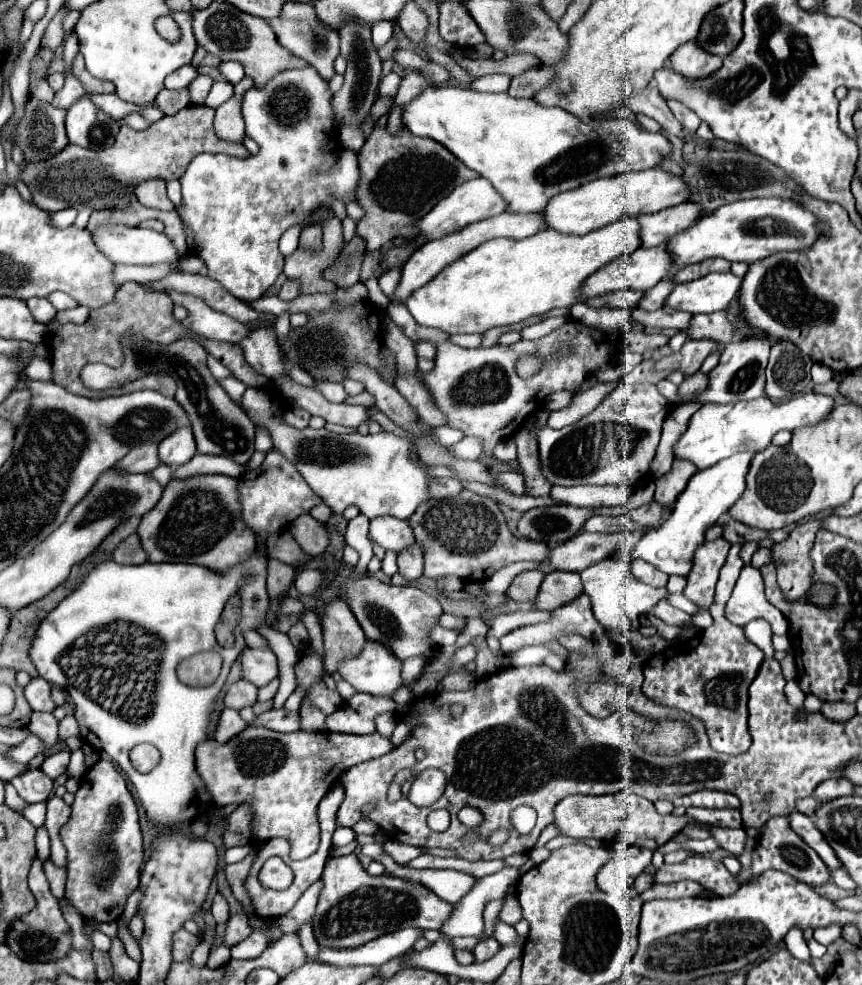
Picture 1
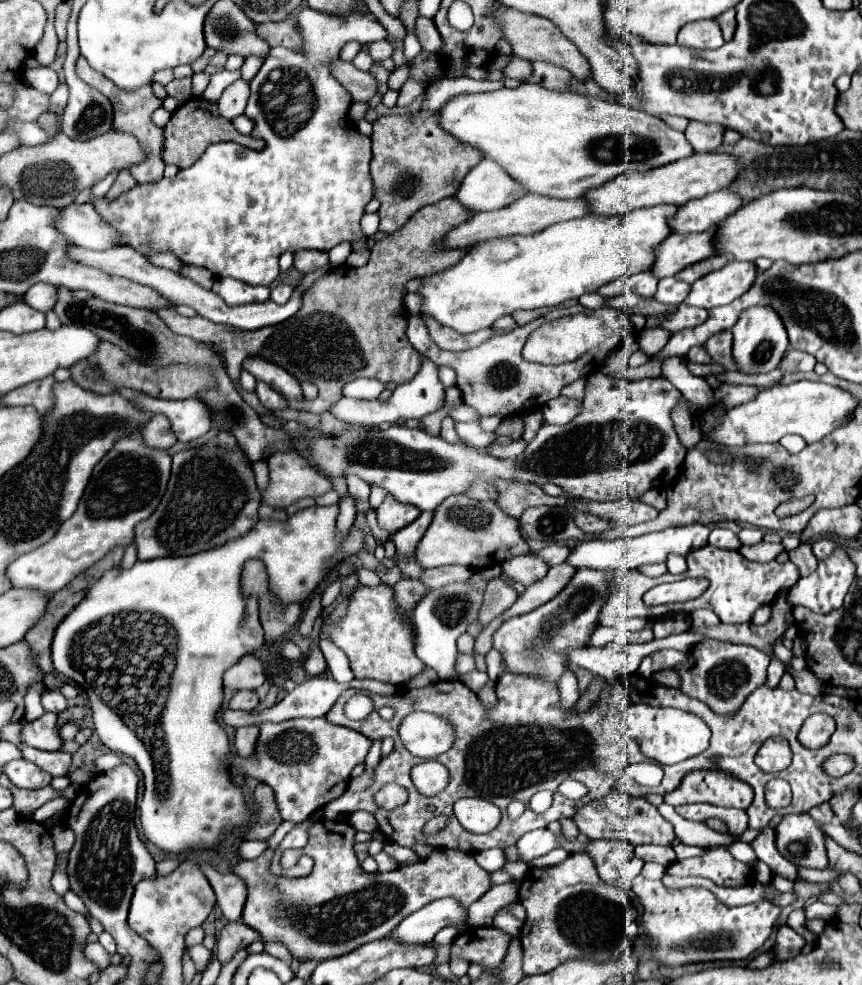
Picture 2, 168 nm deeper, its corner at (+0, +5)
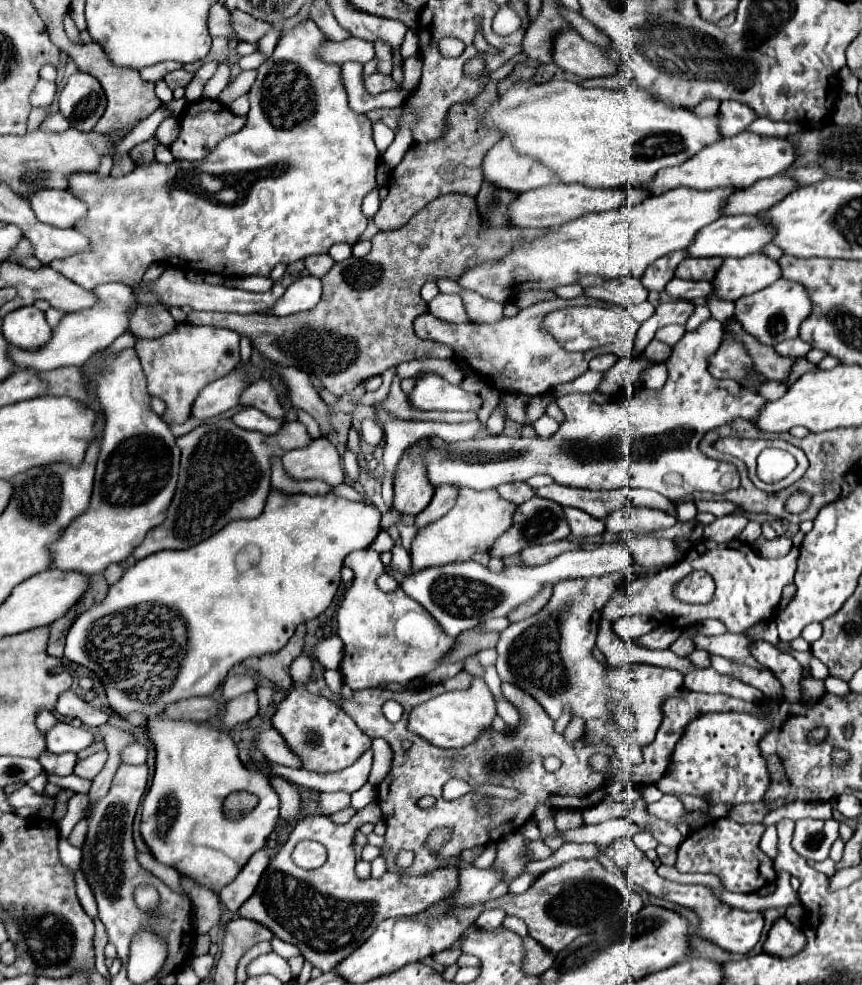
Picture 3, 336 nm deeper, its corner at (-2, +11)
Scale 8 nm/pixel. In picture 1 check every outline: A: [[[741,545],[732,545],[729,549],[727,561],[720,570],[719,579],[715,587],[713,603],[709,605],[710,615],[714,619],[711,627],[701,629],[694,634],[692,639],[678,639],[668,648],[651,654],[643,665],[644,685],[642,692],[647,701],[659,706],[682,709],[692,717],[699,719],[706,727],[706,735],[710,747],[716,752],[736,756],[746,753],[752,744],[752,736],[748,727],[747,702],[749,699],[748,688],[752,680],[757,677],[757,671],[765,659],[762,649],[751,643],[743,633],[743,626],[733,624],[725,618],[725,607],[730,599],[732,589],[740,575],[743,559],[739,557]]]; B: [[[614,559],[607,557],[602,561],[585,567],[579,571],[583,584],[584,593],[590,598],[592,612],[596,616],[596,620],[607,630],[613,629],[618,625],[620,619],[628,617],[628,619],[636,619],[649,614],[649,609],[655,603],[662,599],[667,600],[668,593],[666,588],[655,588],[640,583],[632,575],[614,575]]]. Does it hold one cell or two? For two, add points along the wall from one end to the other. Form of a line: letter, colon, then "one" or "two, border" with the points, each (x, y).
A: one
B: one

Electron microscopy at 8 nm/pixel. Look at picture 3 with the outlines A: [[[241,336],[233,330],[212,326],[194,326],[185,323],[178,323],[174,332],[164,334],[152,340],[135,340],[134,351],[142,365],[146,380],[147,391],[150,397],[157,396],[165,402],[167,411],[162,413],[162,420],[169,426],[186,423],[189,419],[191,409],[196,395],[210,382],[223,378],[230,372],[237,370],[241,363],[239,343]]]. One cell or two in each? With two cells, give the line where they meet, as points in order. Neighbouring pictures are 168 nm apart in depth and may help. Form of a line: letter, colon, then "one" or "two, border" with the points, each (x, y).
A: one

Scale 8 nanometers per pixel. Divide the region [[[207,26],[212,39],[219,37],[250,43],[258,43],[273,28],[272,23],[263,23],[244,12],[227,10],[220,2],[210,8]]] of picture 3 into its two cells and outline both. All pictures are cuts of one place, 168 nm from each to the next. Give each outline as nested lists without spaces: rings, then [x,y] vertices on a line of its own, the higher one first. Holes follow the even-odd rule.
[[[216,2],[209,11],[207,22],[210,37],[226,38],[226,40],[239,40],[238,34],[231,24],[231,10],[227,10],[224,4]]]
[[[231,11],[232,28],[238,34],[239,41],[258,43],[258,40],[272,30],[272,23],[263,23],[244,12]]]

